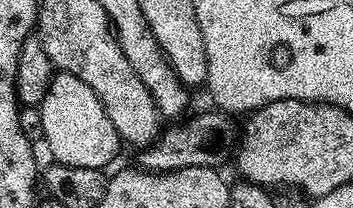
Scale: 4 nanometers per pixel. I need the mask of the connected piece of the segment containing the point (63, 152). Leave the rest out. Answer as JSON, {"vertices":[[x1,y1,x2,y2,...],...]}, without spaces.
{"vertices":[[53,72,50,87,38,108,42,115,42,141,48,144,51,160,57,165,104,169,122,148,118,131,114,131,114,123,106,115,106,107,102,107,98,95,78,75]]}

